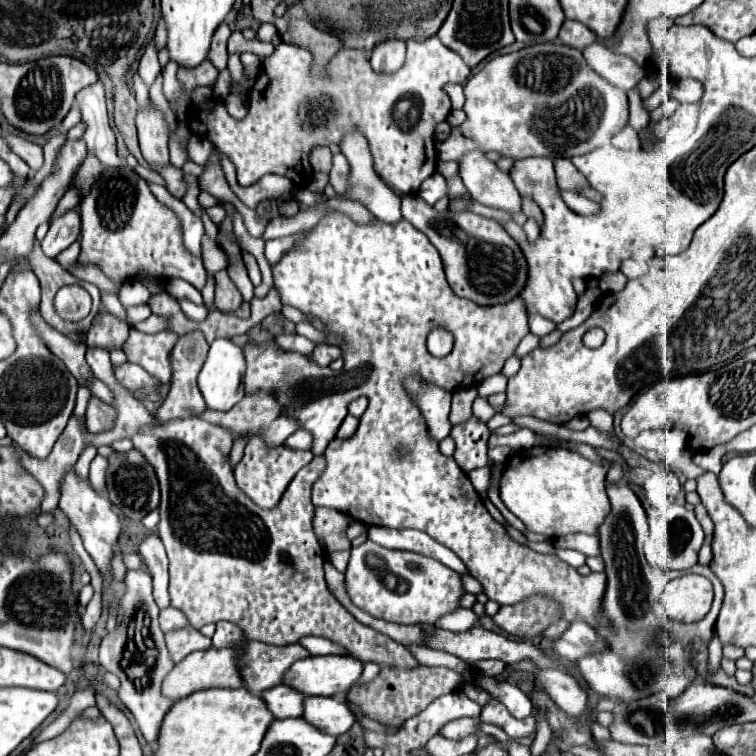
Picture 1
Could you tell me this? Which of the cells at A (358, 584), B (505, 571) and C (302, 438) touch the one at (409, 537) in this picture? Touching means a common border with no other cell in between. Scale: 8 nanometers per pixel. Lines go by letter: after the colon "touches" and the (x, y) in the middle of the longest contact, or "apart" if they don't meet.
A: touches (415, 552)
B: touches (429, 536)
C: apart

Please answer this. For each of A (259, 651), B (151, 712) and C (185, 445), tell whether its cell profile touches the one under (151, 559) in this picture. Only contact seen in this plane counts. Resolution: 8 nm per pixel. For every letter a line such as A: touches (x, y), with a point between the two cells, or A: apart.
A: apart
B: touches (152, 590)
C: touches (168, 565)

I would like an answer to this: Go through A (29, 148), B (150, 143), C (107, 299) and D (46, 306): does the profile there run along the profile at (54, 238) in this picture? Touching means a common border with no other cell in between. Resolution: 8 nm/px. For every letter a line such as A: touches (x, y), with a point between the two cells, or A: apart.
A: apart
B: apart
C: apart
D: touches (44, 252)

